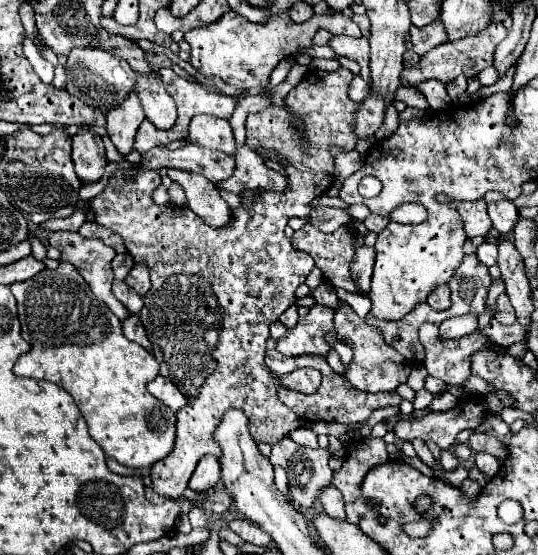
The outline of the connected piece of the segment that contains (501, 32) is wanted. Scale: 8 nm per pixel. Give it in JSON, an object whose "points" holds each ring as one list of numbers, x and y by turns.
{"points":[[490,24,488,28,484,28,484,32,480,32,476,36,462,38,462,40,456,40,456,42,444,42,444,44,436,46,434,50,430,50,428,54,424,54,416,66,404,68,402,76,400,76,400,82,402,84,408,82,410,86,418,86,420,82,430,79,440,80,440,82,448,84,450,80,454,80,460,74,464,74,468,78,474,78,474,76,478,76,480,70,484,70,486,66,492,66,494,50,504,40,506,34,508,34,508,30,506,30,504,24]]}

